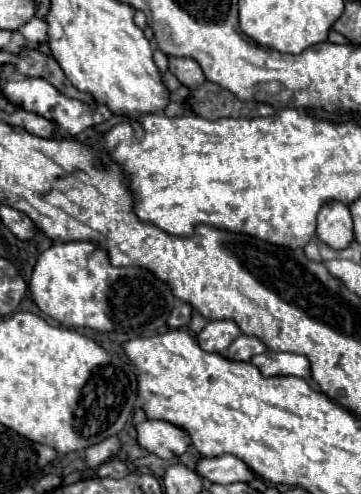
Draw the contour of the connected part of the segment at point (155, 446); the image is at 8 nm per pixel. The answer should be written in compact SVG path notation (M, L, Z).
M144 421L138 425L138 441L144 449L160 459L174 459L190 449L190 435L186 429L168 421Z

